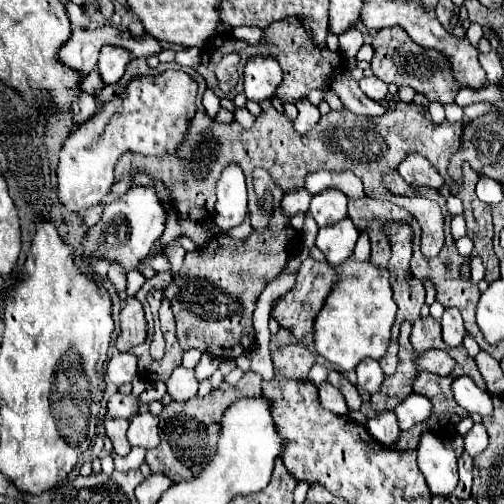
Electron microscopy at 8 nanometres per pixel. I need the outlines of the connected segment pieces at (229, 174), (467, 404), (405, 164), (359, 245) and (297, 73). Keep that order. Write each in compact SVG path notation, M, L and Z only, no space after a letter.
M230 164L222 170L222 176L216 182L216 212L214 222L222 230L230 230L238 226L248 210L248 196L246 196L246 182L244 174L238 166Z
M460 376L452 382L452 392L454 392L454 400L468 410L470 414L492 414L492 398L488 392L480 390L468 376Z
M410 152L398 166L400 176L410 186L428 186L428 188L440 188L444 184L442 176L436 172L436 168L420 154Z
M364 230L358 236L354 256L356 256L356 260L368 260L368 256L370 256L370 238L368 238L368 232L364 232Z
M290 18L290 20L282 20L282 22L274 22L270 24L270 28L264 30L266 32L266 46L260 48L252 48L248 44L244 44L244 60L248 56L256 56L258 50L270 50L272 56L280 62L284 78L282 78L282 86L280 86L274 97L279 98L282 102L298 102L300 98L306 98L306 94L314 88L320 88L324 80L328 80L332 76L334 70L340 68L342 60L338 54L332 54L330 50L318 50L308 32L302 28L298 18Z

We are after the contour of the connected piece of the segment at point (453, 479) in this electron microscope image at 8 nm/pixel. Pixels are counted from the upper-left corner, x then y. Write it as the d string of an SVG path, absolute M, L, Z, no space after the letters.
M422 432L422 440L418 442L418 468L424 474L428 488L432 490L432 494L442 494L448 496L456 484L458 484L458 468L456 468L456 454L450 446L450 440L446 436L434 434L434 432Z

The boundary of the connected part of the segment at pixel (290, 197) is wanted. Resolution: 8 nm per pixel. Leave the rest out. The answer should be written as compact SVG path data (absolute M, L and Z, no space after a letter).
M306 190L286 192L284 198L280 200L280 208L282 208L284 216L292 218L292 216L296 216L296 214L300 214L300 212L306 212L310 200L312 200L312 196L310 196Z

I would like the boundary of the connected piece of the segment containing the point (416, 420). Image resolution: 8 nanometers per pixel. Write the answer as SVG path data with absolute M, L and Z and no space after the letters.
M410 394L402 404L398 404L394 408L396 416L398 416L398 424L402 430L410 430L412 426L426 422L430 412L432 412L432 404L426 400L426 396L422 394Z

